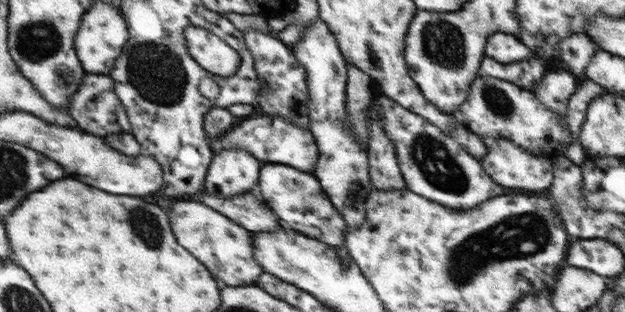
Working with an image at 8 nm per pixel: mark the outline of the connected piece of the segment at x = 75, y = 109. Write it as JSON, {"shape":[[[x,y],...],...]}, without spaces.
{"shape":[[[89,74],[84,77],[77,99],[72,99],[72,105],[68,107],[69,113],[81,123],[81,127],[93,135],[129,134],[132,131],[132,123],[128,111],[116,93],[116,81],[110,75]]]}

